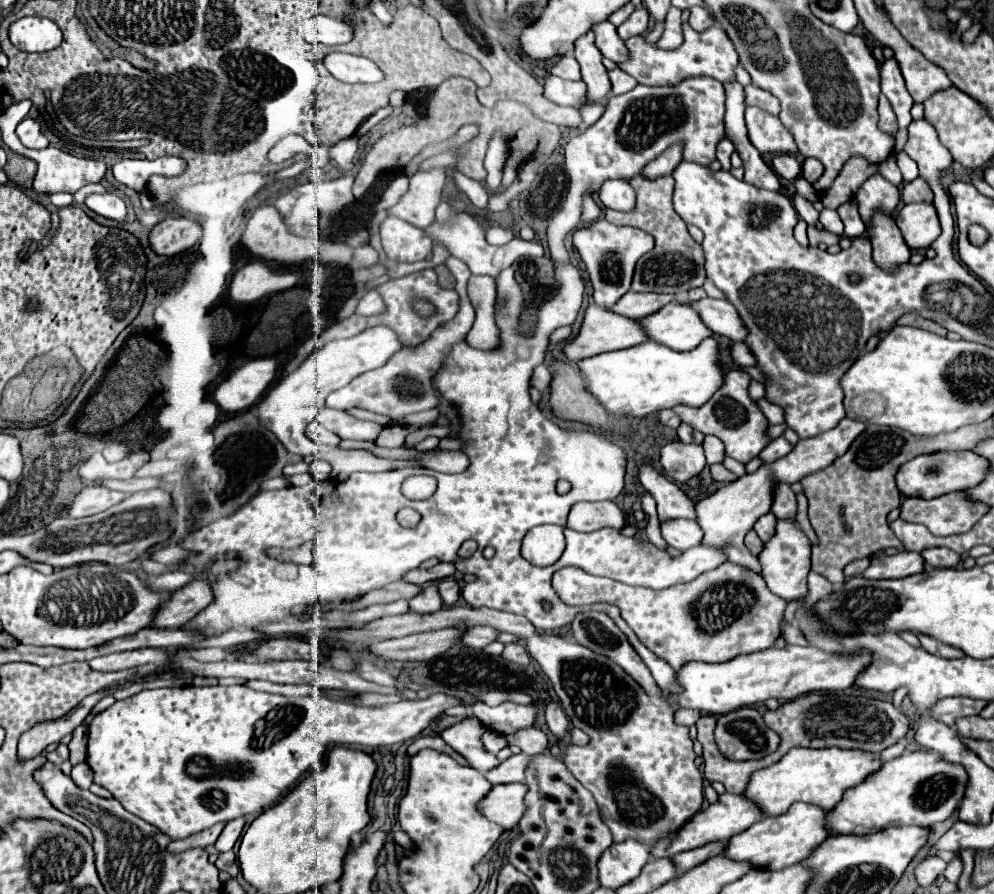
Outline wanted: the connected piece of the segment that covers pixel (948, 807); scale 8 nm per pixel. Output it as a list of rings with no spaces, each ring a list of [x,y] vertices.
[[[905,752],[895,760],[883,764],[883,768],[871,778],[859,784],[857,788],[849,788],[843,800],[829,812],[829,828],[833,834],[873,834],[891,824],[915,824],[915,826],[933,826],[937,822],[947,820],[953,810],[959,806],[961,798],[965,796],[965,784],[969,776],[959,764],[943,760],[937,752]]]

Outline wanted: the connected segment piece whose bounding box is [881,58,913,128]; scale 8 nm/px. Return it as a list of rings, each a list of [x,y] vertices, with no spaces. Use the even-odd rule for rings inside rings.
[[[889,58],[885,60],[885,64],[881,64],[881,92],[889,98],[893,112],[897,114],[899,128],[907,128],[909,122],[913,120],[909,112],[913,106],[913,98],[905,88],[905,80],[901,76],[901,70],[895,58]]]

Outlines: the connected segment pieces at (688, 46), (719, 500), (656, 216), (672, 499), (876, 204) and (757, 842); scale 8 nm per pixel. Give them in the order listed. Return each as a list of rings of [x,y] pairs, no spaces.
[[[715,22],[709,30],[701,34],[695,32],[689,24],[683,24],[683,34],[685,34],[685,44],[677,50],[659,50],[655,44],[647,44],[641,36],[629,38],[625,42],[629,50],[629,60],[621,62],[621,68],[627,74],[631,74],[639,84],[645,86],[673,86],[693,76],[709,76],[723,84],[735,82],[735,68],[739,64],[739,56],[727,32],[721,28],[721,24]]]
[[[843,418],[833,430],[823,432],[819,436],[807,438],[807,440],[799,440],[797,446],[793,448],[793,452],[789,452],[787,456],[771,462],[771,464],[763,464],[757,472],[753,474],[745,474],[735,482],[725,484],[723,488],[719,488],[715,494],[703,498],[697,502],[697,524],[703,528],[705,538],[703,544],[705,546],[717,546],[717,548],[725,548],[729,560],[733,564],[739,564],[743,568],[749,568],[757,574],[761,574],[761,564],[759,558],[753,556],[745,544],[743,538],[745,534],[753,528],[753,524],[771,510],[773,504],[773,490],[775,484],[785,482],[785,484],[795,484],[801,482],[805,476],[819,472],[821,468],[829,466],[835,458],[839,458],[841,454],[845,454],[845,450],[851,446],[851,442],[865,430],[863,422],[851,420],[851,418]]]
[[[643,174],[631,178],[631,186],[637,192],[637,208],[633,212],[615,212],[605,210],[605,220],[613,224],[627,224],[649,232],[655,238],[655,248],[637,260],[633,274],[633,292],[669,292],[681,294],[691,288],[703,286],[705,268],[703,268],[703,250],[687,232],[687,224],[673,210],[673,176],[659,176],[655,180],[647,180]]]
[[[643,464],[641,476],[639,476],[643,488],[655,498],[657,502],[657,514],[659,520],[675,520],[675,518],[687,518],[695,520],[695,502],[691,502],[675,482],[671,482],[667,476],[659,474],[653,466]]]
[[[877,173],[862,184],[854,197],[859,204],[861,218],[869,228],[875,212],[893,214],[899,204],[899,188]]]
[[[795,802],[785,814],[781,816],[765,816],[765,820],[753,824],[745,832],[733,836],[729,840],[727,850],[723,852],[731,860],[741,860],[741,862],[751,862],[755,868],[767,868],[767,870],[781,870],[793,864],[799,864],[807,860],[817,846],[829,836],[827,828],[827,810],[815,806],[815,804],[805,804],[805,802]]]

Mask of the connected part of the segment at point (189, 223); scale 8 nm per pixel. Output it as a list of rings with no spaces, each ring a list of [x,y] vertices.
[[[175,216],[175,218],[165,218],[163,222],[159,222],[151,230],[149,240],[157,254],[175,256],[191,248],[201,236],[203,236],[203,228],[197,220]]]

